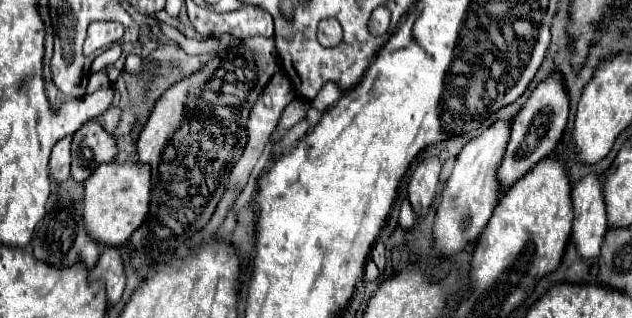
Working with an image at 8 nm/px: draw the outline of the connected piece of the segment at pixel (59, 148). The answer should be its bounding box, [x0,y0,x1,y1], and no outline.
[50,136,72,184]

